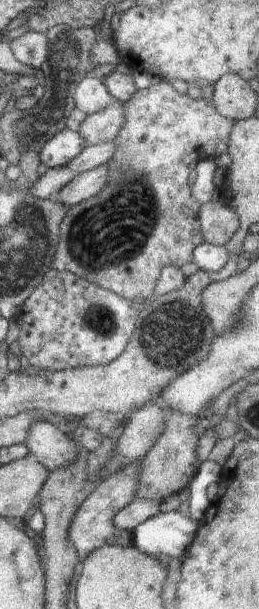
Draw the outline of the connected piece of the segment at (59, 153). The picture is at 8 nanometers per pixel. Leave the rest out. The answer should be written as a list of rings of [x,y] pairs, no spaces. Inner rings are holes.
[[[65,128],[65,130],[55,134],[41,148],[40,162],[49,169],[64,168],[73,158],[80,156],[85,147],[85,138],[79,132],[72,132]]]

